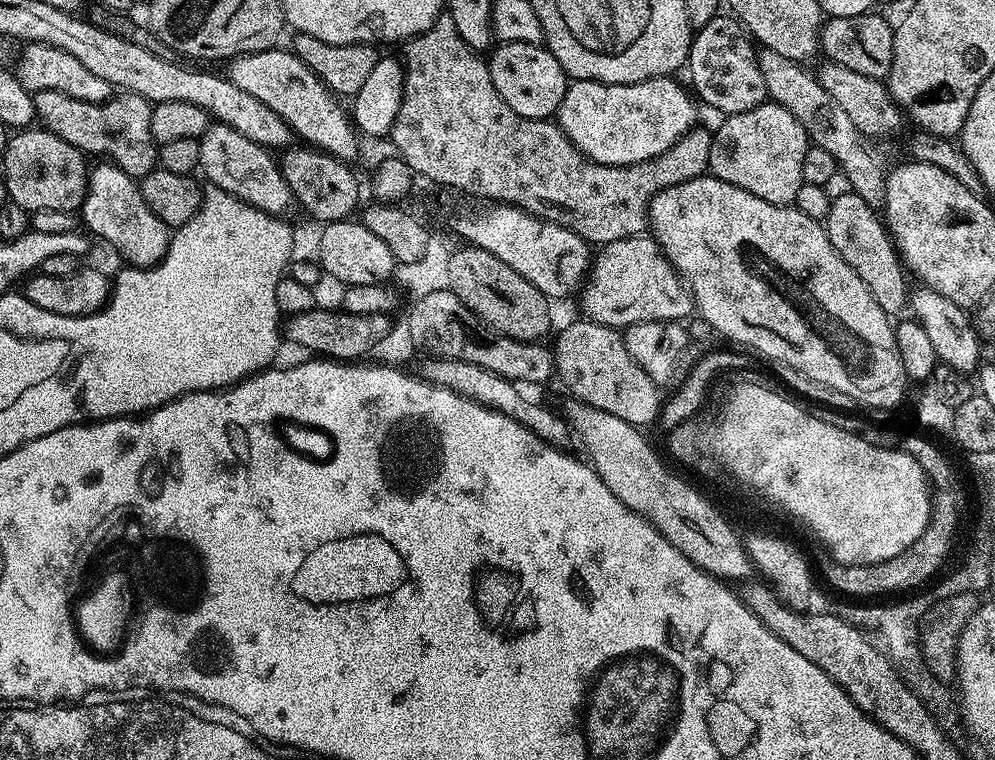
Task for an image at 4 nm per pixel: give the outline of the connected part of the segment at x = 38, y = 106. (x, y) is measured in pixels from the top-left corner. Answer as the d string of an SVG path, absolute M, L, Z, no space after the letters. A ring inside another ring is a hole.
M42 90L32 93L32 101L39 127L43 128L45 132L52 132L58 138L62 138L62 142L70 142L70 146L74 146L89 157L107 158L133 178L145 176L157 167L158 145L150 130L152 104L144 96L120 90L102 104L91 104L82 102L78 98L70 98L70 94L62 94L58 90Z

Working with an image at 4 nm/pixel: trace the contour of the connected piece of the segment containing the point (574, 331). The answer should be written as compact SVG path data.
M579 318L568 324L560 333L557 331L554 343L555 375L572 391L571 395L582 404L589 404L598 410L606 410L606 414L614 414L614 418L622 418L622 422L630 422L637 426L657 423L662 407L661 389L652 381L650 374L630 358L630 350L626 350L623 335L617 329L599 324L587 318Z

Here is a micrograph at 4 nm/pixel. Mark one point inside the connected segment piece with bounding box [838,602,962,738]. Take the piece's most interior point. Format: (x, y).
(895, 629)

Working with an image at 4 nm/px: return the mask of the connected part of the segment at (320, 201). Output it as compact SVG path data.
M292 146L279 157L280 171L290 186L293 201L301 204L319 222L343 220L351 217L360 200L360 184L345 161L329 156L311 146Z

